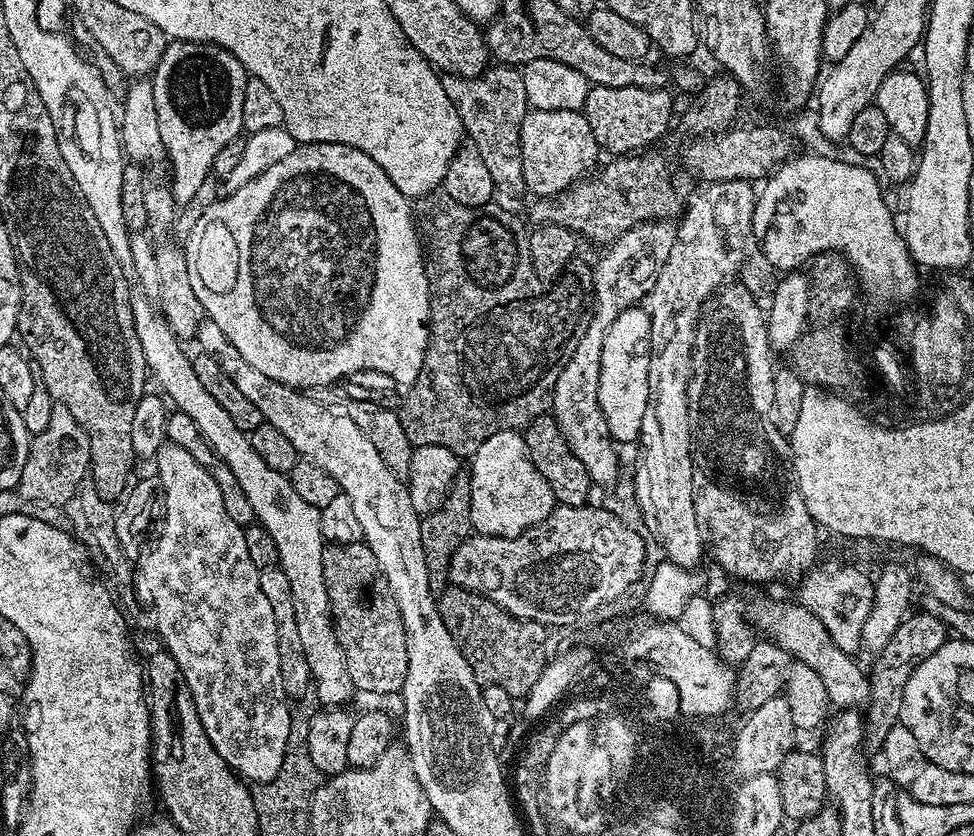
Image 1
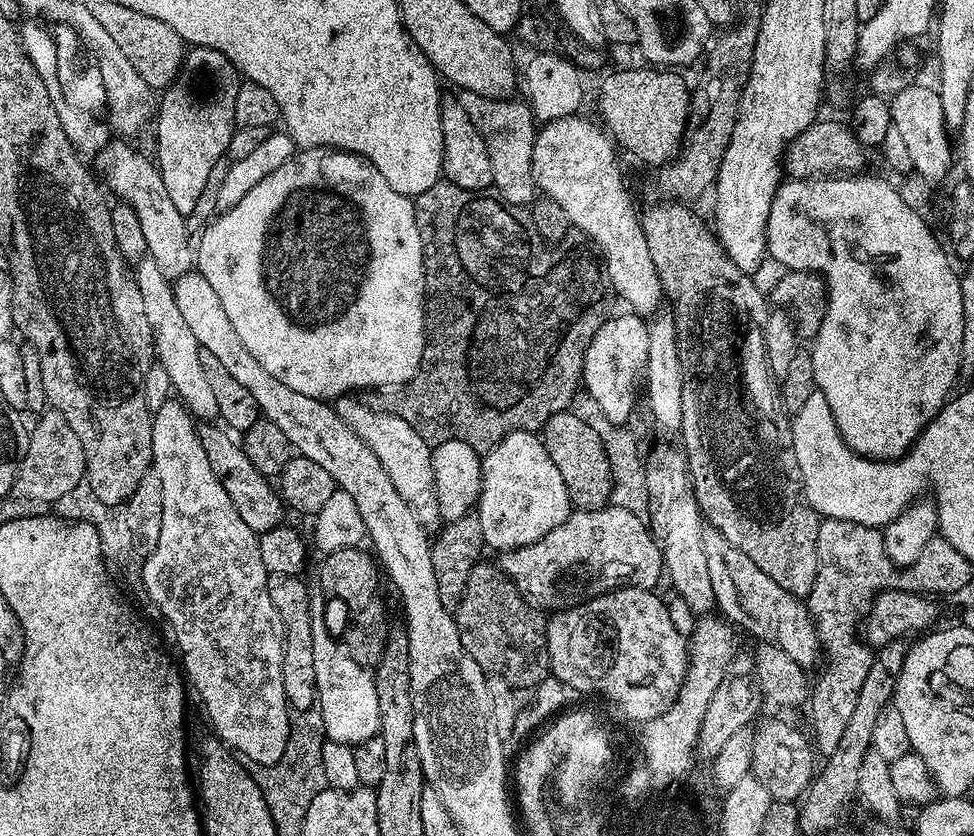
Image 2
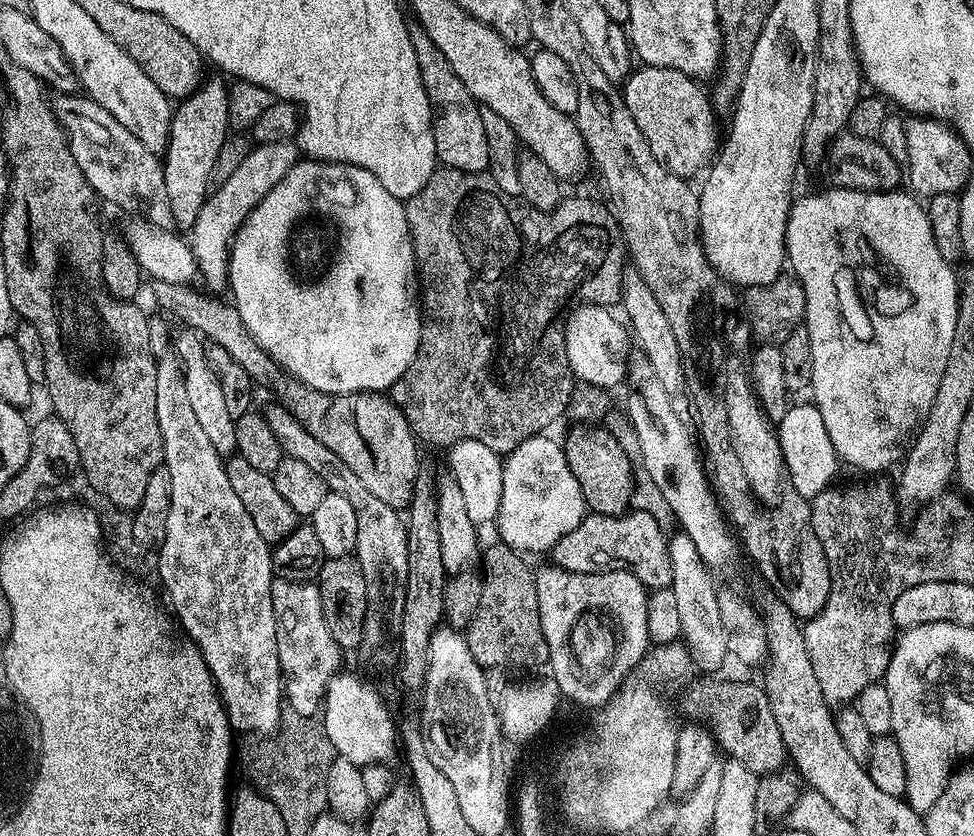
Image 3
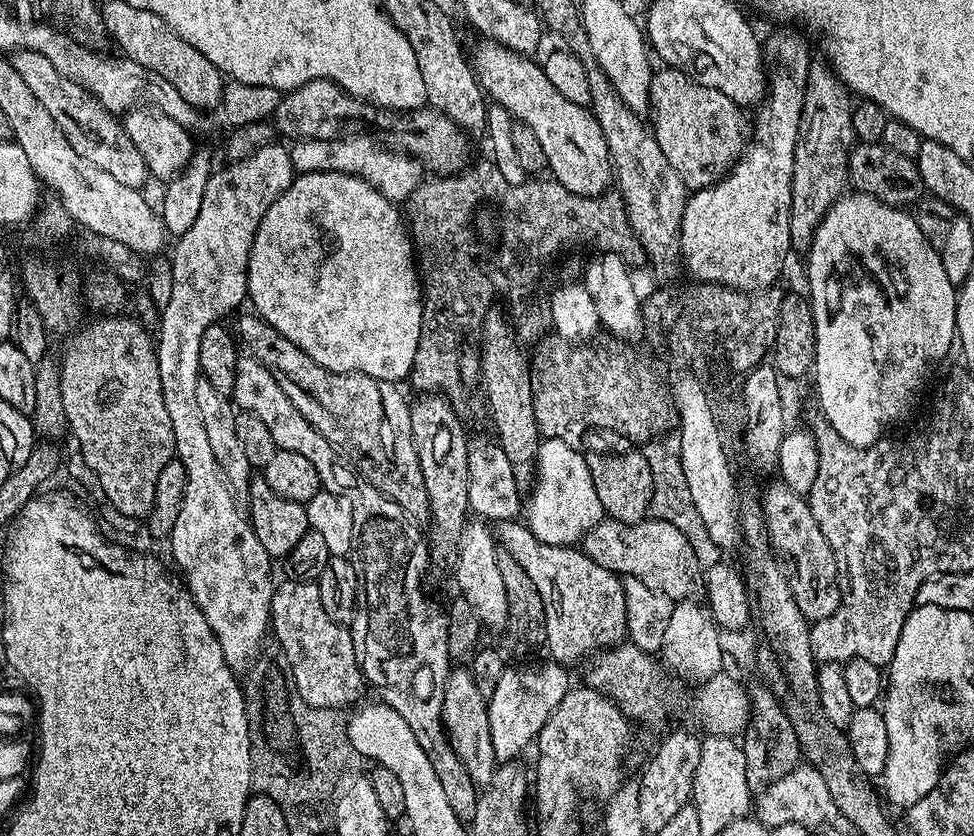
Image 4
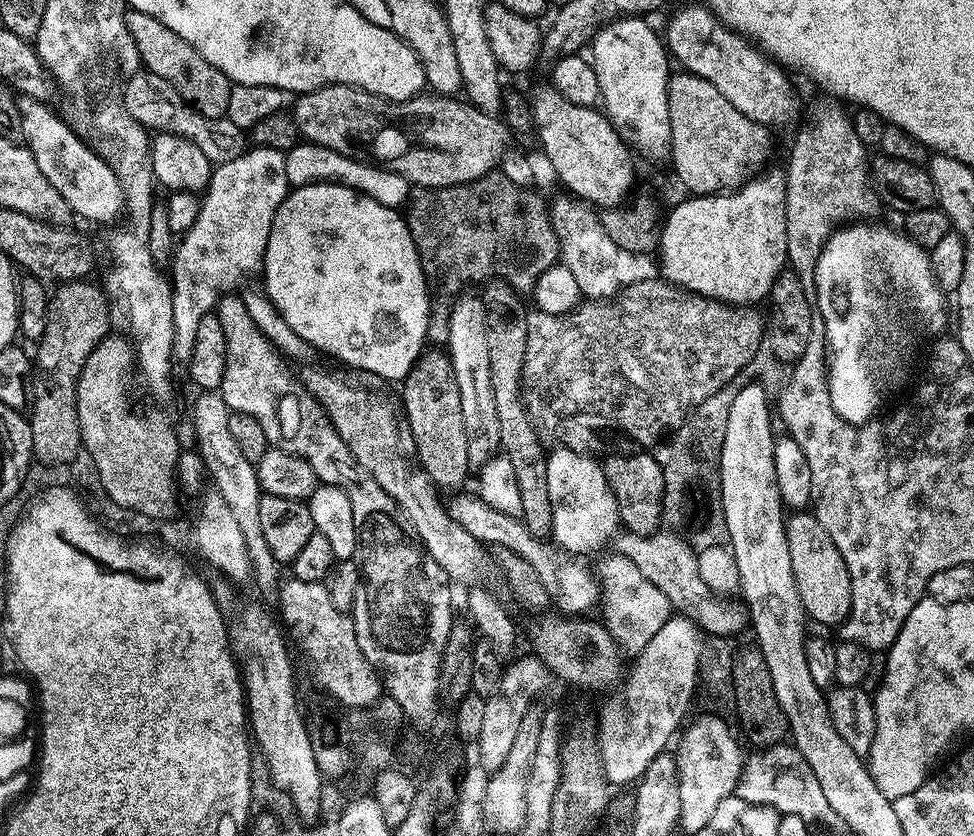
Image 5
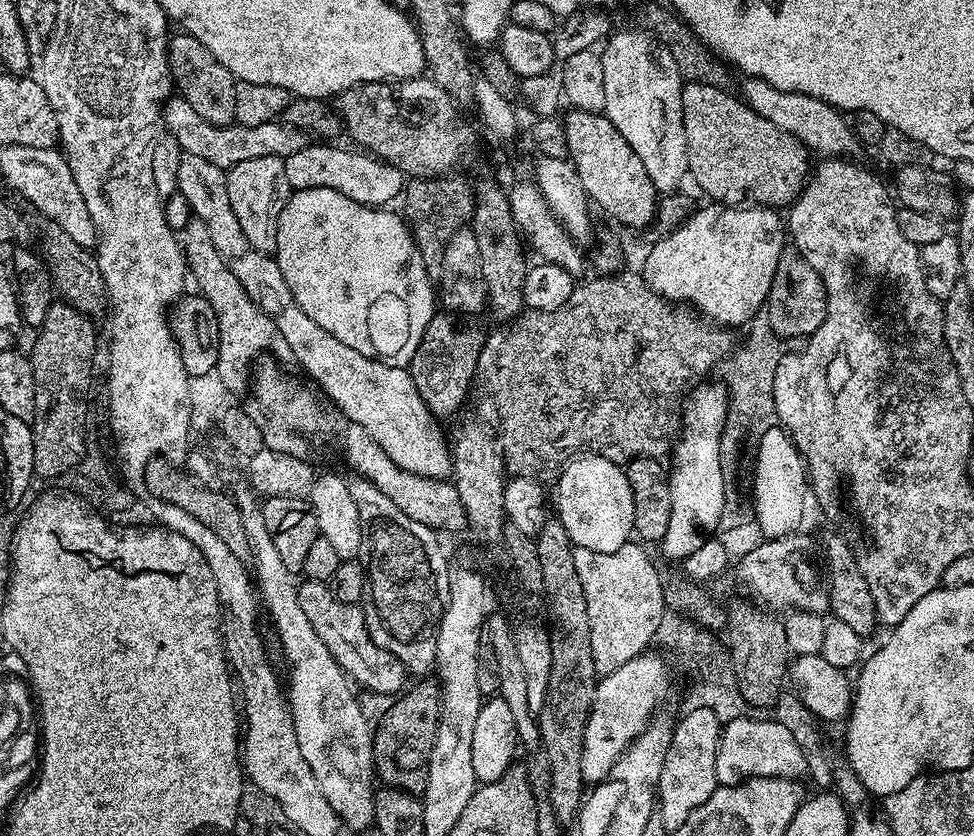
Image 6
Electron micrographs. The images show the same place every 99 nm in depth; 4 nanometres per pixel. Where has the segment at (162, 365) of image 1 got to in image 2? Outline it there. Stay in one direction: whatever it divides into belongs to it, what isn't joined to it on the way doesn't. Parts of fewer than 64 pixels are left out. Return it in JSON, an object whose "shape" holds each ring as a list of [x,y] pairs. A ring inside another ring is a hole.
{"shape":[[[313,599],[310,611],[316,698],[322,710],[325,737],[339,744],[353,746],[366,742],[366,738],[375,736],[380,731],[378,690],[373,673],[365,665],[354,662],[354,658],[350,658],[350,654],[344,649],[343,643],[328,633],[328,624],[323,620],[322,601]]]}

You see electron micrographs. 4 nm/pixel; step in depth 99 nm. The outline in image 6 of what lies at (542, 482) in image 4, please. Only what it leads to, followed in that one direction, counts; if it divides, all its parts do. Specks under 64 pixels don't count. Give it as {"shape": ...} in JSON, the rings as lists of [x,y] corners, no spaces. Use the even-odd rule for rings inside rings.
{"shape":[[[580,454],[563,465],[560,481],[556,484],[556,512],[560,524],[566,526],[566,534],[573,545],[586,550],[617,552],[623,544],[633,539],[634,494],[630,490],[628,473],[615,460],[608,460],[602,454]]]}

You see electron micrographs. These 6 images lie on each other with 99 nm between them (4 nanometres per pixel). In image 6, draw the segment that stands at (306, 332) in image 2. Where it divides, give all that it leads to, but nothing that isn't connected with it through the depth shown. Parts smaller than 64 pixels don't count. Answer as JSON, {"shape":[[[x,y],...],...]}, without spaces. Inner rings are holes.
{"shape":[[[329,188],[293,191],[278,218],[275,257],[294,294],[294,302],[302,306],[322,330],[334,334],[338,342],[346,342],[358,354],[366,354],[387,364],[407,366],[422,342],[426,326],[438,308],[434,284],[428,281],[429,265],[425,264],[411,231],[399,215],[380,206],[359,204],[346,194]]]}

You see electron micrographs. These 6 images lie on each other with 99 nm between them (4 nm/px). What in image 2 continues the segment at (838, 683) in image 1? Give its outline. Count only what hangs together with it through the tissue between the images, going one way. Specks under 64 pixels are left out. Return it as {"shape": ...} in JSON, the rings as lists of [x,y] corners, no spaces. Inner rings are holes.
{"shape":[[[705,529],[701,537],[719,613],[735,627],[744,628],[757,641],[778,645],[800,668],[810,670],[821,657],[822,645],[807,605],[782,589],[768,574],[763,574],[742,550],[727,542],[716,529]]]}

